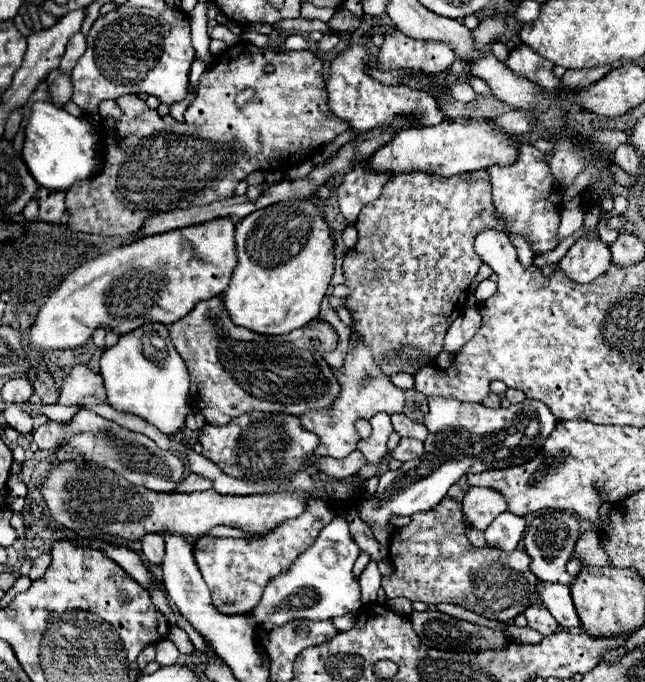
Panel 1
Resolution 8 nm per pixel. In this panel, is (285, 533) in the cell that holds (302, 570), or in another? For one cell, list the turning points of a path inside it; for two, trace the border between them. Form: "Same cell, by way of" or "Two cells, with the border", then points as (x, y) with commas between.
Two cells, with the border (275, 577), (282, 575), (282, 572), (289, 571), (290, 566), (297, 561), (298, 556), (301, 556), (302, 552), (305, 552), (314, 543), (317, 535)

